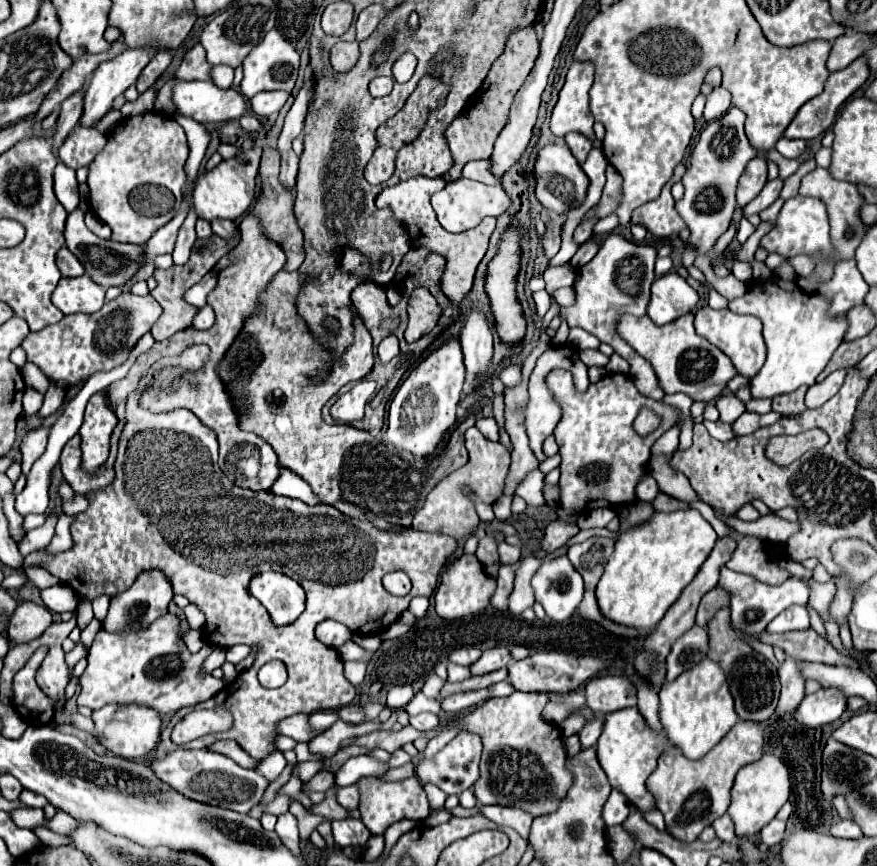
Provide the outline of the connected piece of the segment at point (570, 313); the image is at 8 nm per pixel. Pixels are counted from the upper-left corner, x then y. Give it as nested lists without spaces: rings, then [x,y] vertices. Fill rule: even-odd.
[[[611,234],[601,244],[597,256],[589,264],[579,268],[577,278],[575,278],[577,298],[575,298],[575,304],[565,310],[565,316],[567,316],[569,326],[579,326],[579,328],[591,332],[593,336],[597,336],[601,342],[613,346],[613,350],[619,352],[619,356],[623,356],[629,362],[631,376],[633,376],[631,380],[641,390],[641,394],[647,398],[653,398],[653,400],[661,400],[665,396],[665,392],[661,390],[651,364],[645,358],[641,358],[617,334],[617,322],[619,322],[621,314],[639,312],[639,316],[646,315],[647,304],[651,298],[651,287],[655,280],[655,274],[653,274],[655,256],[657,256],[657,252],[653,246],[633,244],[633,242],[625,240],[623,236]]]

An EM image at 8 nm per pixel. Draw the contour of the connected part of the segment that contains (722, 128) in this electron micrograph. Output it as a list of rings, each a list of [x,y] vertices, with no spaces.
[[[735,106],[717,122],[707,124],[707,128],[701,132],[699,142],[691,152],[689,168],[683,176],[685,194],[681,200],[675,202],[677,212],[691,230],[691,236],[685,240],[685,248],[693,248],[697,252],[695,266],[701,268],[703,272],[709,270],[719,258],[723,258],[723,252],[711,252],[711,250],[719,240],[719,236],[731,224],[731,216],[735,212],[737,180],[745,170],[747,162],[757,156],[757,150],[751,148],[743,132],[743,124],[745,124],[745,114]]]

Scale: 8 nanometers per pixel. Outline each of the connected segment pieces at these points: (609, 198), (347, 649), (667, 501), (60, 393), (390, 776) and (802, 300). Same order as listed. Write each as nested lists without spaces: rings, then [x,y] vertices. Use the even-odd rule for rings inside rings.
[[[609,164],[606,169],[606,183],[601,199],[595,207],[591,208],[589,212],[585,214],[583,220],[609,216],[609,214],[615,210],[615,204],[617,204],[617,200],[619,200],[619,192],[621,192],[622,183],[621,175]]]
[[[351,640],[345,642],[343,646],[339,646],[339,654],[343,660],[365,660],[365,652]]]
[[[663,492],[657,494],[657,498],[653,500],[653,506],[655,506],[655,510],[661,510],[661,512],[673,512],[673,510],[679,510],[679,508],[689,508],[687,504],[681,504],[681,502],[677,502],[675,498],[671,498]]]
[[[51,382],[47,394],[45,394],[45,402],[43,402],[43,408],[39,410],[39,416],[45,418],[45,416],[51,416],[57,412],[57,408],[63,404],[65,400],[65,384],[61,382]]]
[[[409,762],[409,764],[405,764],[405,766],[399,766],[399,768],[391,768],[381,780],[403,780],[403,778],[409,778],[409,776],[413,776],[415,772],[413,772],[413,764]]]
[[[771,278],[765,284],[755,282],[745,296],[729,300],[731,312],[751,314],[763,322],[767,360],[751,380],[753,398],[773,398],[793,392],[803,384],[815,384],[815,378],[823,372],[847,330],[845,316],[827,316],[827,308],[829,302],[823,296],[807,294],[795,282],[781,278]]]

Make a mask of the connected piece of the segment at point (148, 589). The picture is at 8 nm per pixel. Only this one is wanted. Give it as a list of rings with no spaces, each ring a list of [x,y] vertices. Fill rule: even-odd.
[[[145,570],[141,572],[135,582],[131,584],[131,588],[119,592],[117,596],[111,598],[111,606],[109,606],[109,614],[103,620],[103,626],[109,632],[121,632],[121,630],[139,630],[145,628],[147,624],[151,624],[155,618],[159,618],[161,614],[167,612],[167,604],[173,600],[173,586],[169,584],[169,578],[161,572],[161,570]]]

